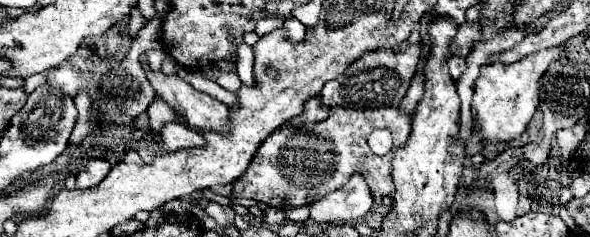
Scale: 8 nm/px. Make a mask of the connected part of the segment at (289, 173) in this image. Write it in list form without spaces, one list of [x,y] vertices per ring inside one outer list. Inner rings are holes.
[[[333,106],[329,118],[317,124],[291,124],[285,122],[257,148],[249,168],[241,178],[233,182],[231,198],[255,198],[267,206],[275,208],[295,208],[311,206],[325,194],[339,190],[353,174],[361,174],[369,184],[373,198],[389,196],[395,190],[391,178],[393,152],[405,146],[411,134],[411,116],[399,108],[343,108]],[[387,128],[393,134],[393,150],[385,156],[371,152],[367,136],[377,130]]]

